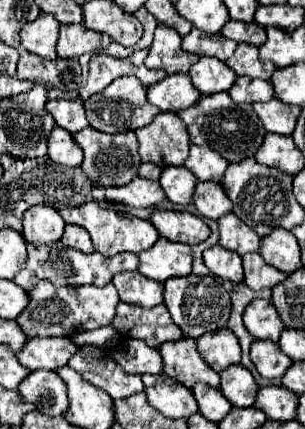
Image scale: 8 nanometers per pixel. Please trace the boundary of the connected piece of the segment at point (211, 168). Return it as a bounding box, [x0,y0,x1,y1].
[185,144,229,182]

